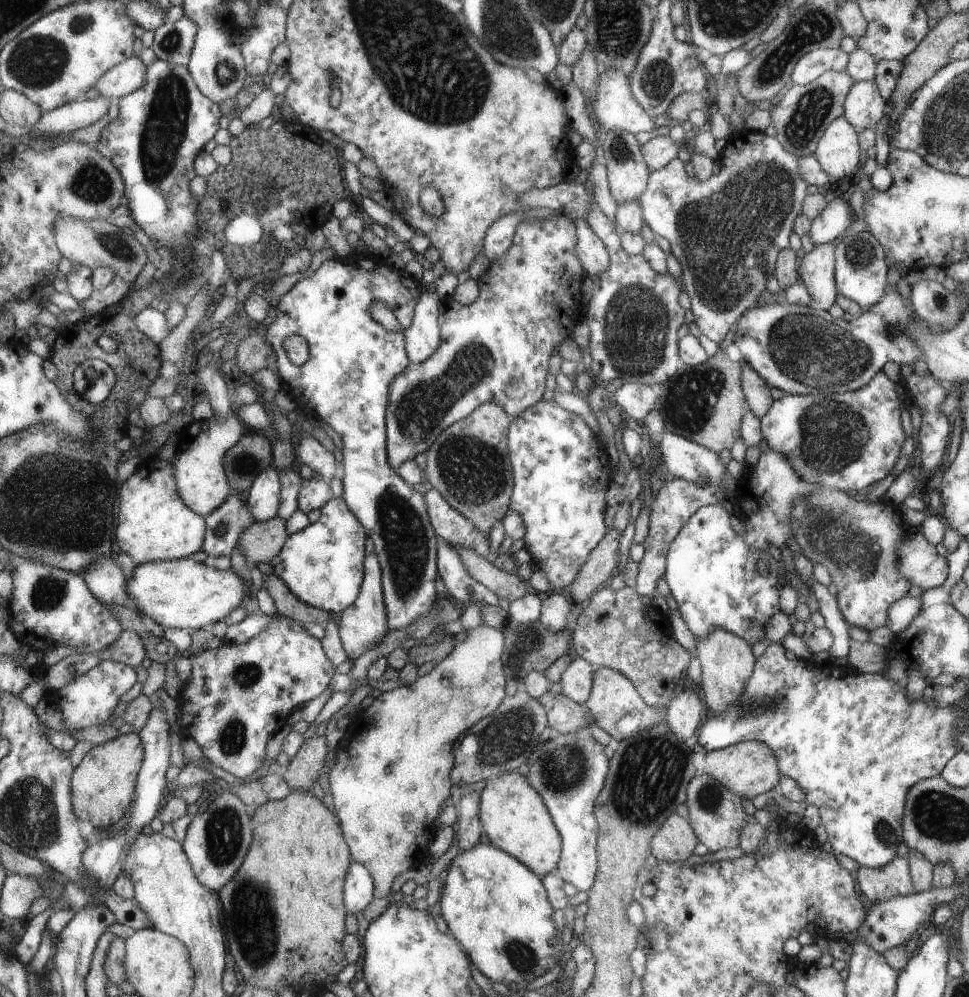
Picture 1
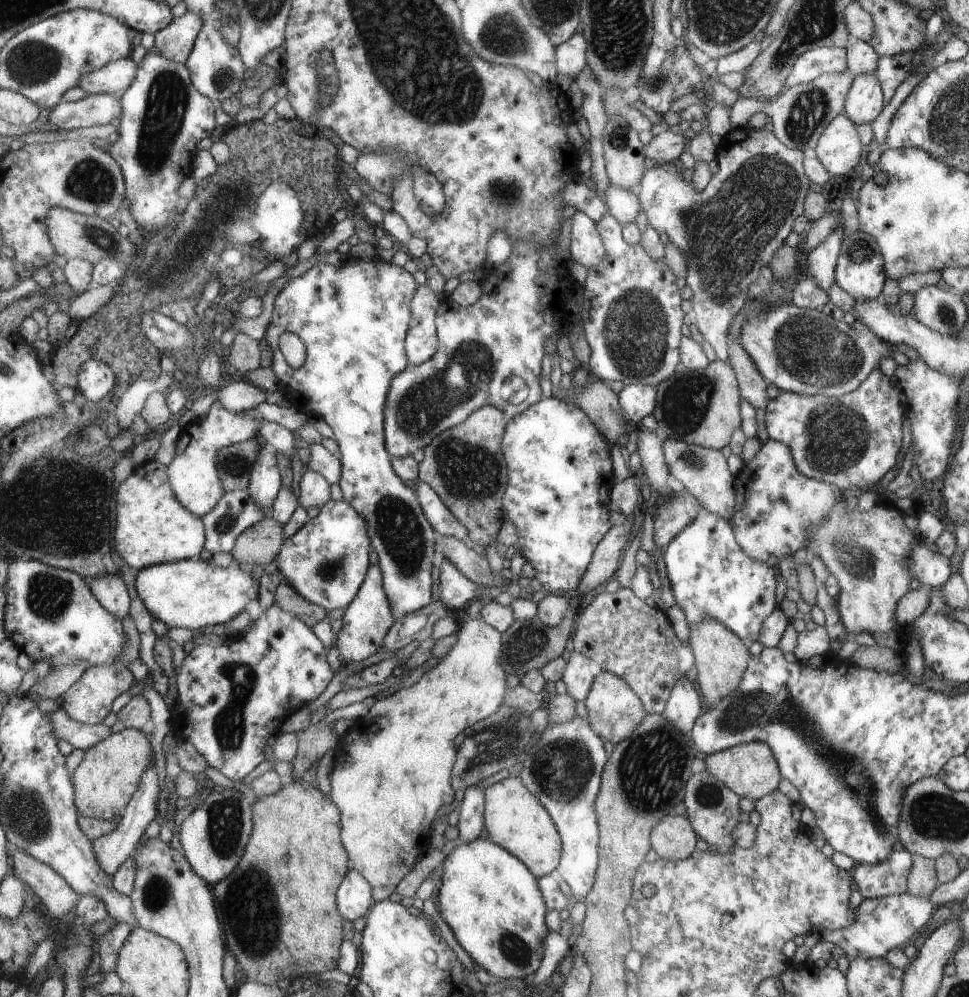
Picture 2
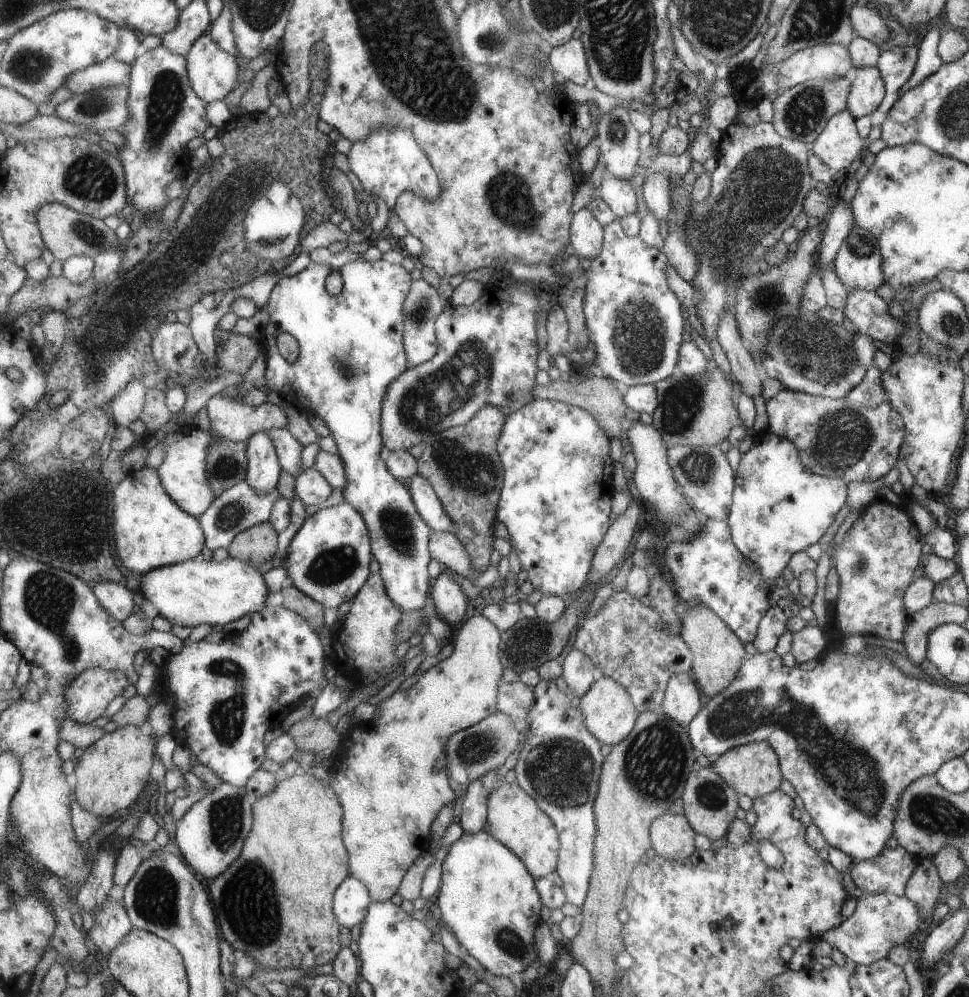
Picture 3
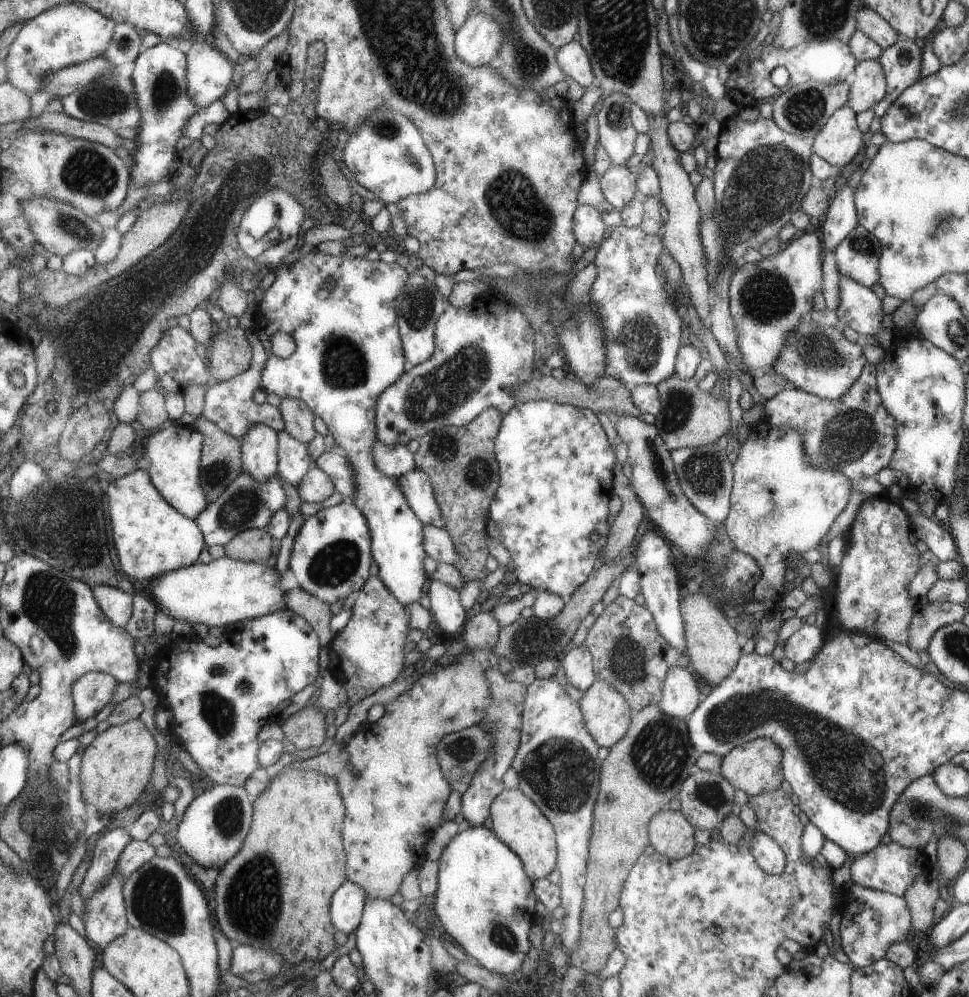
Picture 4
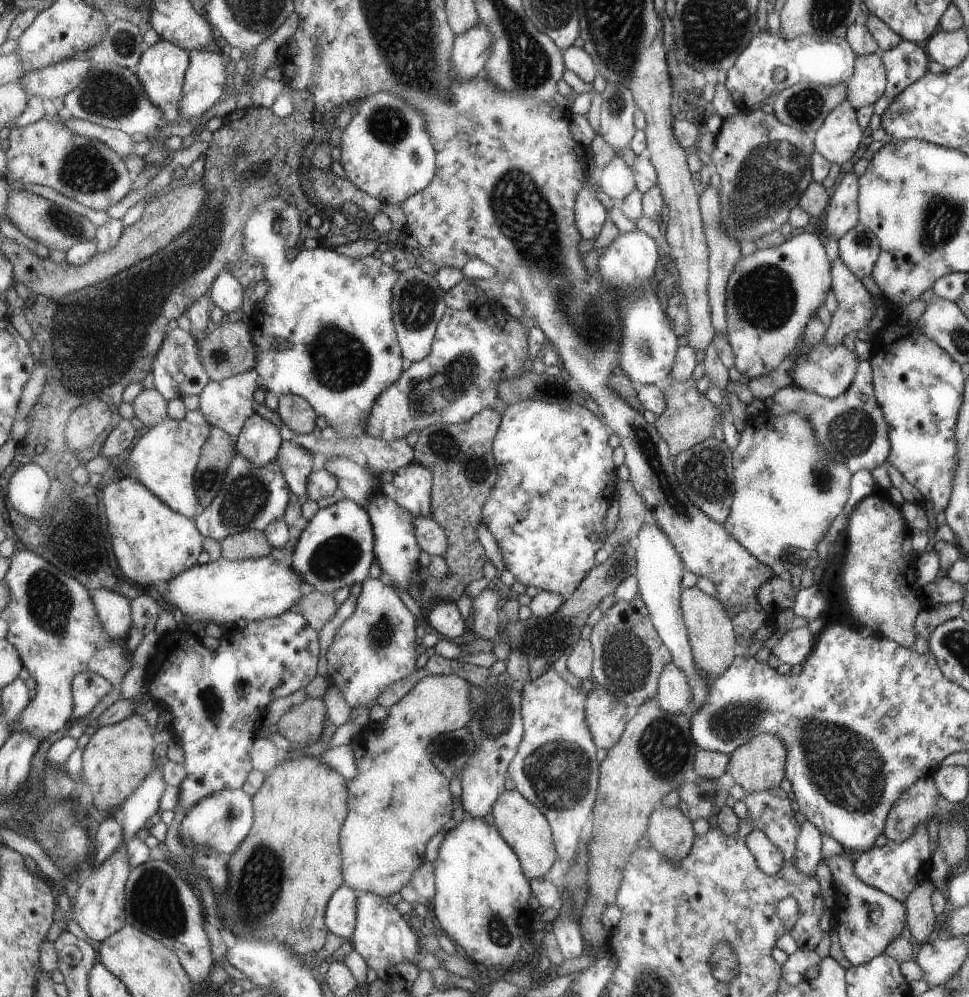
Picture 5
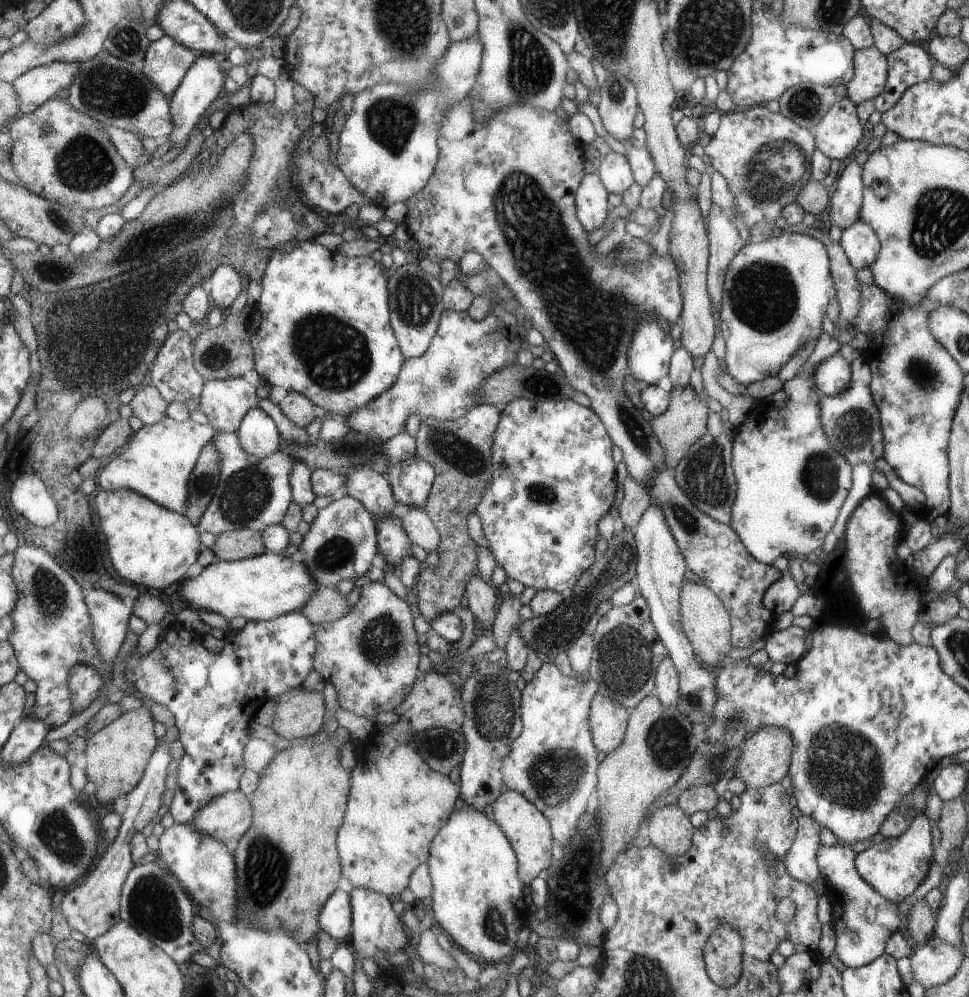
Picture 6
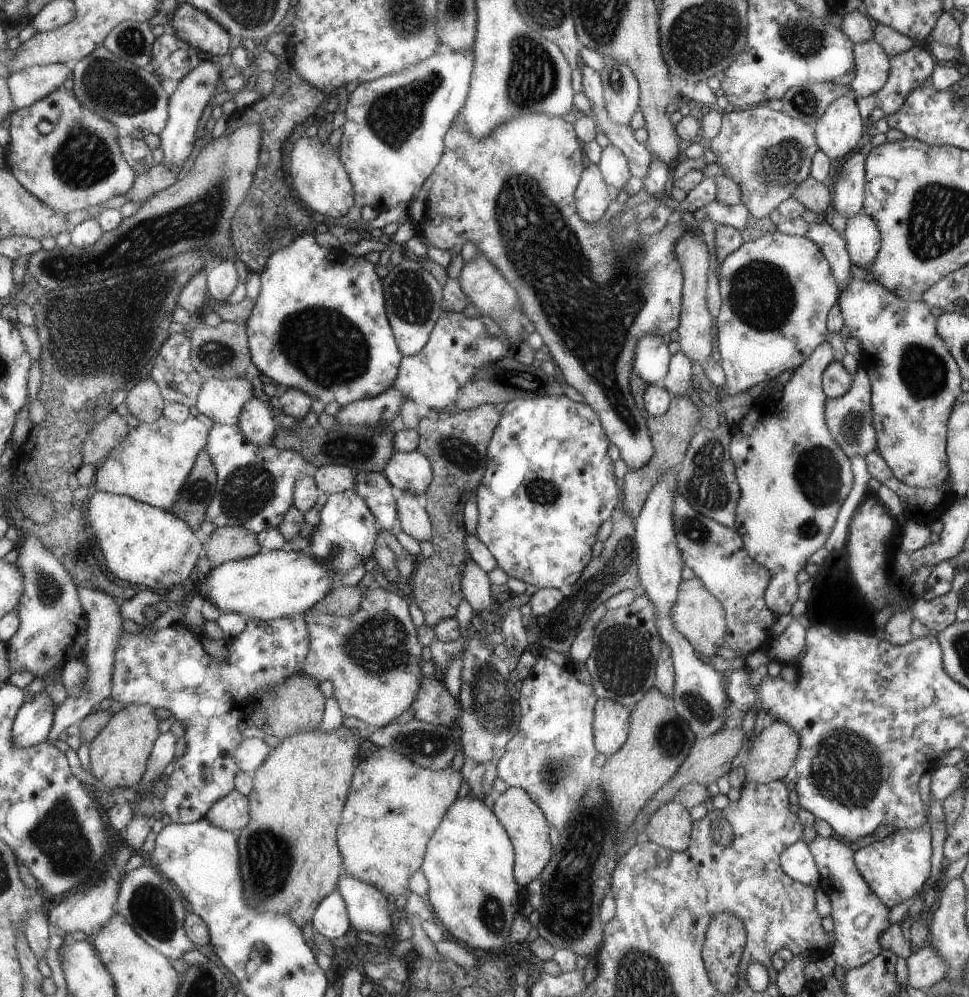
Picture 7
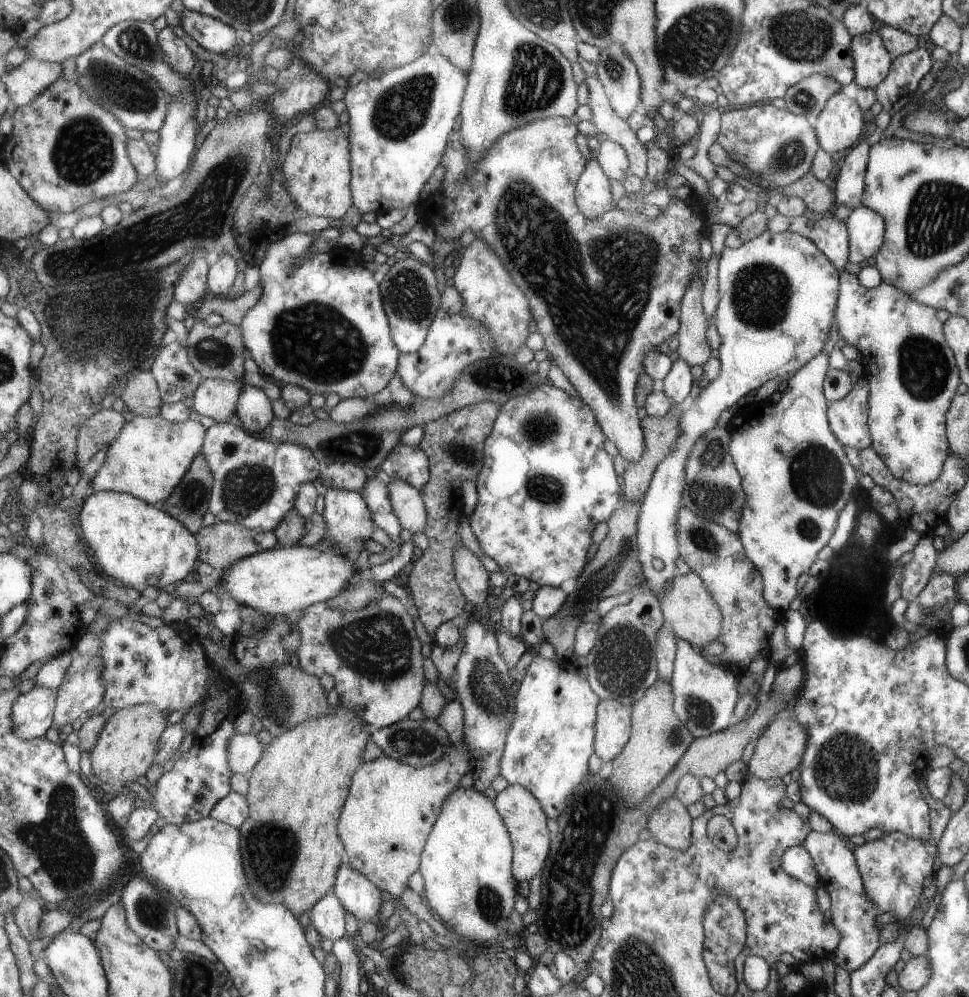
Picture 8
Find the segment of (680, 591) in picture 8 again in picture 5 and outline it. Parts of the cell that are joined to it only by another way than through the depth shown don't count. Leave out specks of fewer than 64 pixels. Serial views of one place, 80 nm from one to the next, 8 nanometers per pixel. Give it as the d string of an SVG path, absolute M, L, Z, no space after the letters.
M695 586L686 588L681 593L681 610L688 641L691 643L694 666L715 680L721 673L725 673L734 661L733 646L735 646L736 636L733 636L732 620L725 616L718 600L713 600L711 596L701 592Z

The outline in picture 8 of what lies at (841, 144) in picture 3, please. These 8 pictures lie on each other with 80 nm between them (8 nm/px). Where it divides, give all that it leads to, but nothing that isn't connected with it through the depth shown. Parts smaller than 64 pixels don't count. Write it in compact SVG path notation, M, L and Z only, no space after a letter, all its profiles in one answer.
M842 90L827 99L813 121L820 147L830 155L845 152L845 148L853 146L863 130L857 102Z

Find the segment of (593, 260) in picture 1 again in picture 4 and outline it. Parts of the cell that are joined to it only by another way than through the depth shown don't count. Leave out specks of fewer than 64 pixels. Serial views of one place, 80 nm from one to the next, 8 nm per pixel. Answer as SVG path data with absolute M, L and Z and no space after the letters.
M577 206L576 215L572 218L572 232L575 243L585 250L597 247L603 238L606 225L600 211L593 206Z

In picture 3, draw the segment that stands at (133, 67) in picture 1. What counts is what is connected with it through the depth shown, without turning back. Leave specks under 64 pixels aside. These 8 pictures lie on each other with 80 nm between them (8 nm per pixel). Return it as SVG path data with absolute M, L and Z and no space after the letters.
M110 57L104 62L73 72L63 86L73 93L89 93L101 86L123 86L125 78L132 77L132 66Z

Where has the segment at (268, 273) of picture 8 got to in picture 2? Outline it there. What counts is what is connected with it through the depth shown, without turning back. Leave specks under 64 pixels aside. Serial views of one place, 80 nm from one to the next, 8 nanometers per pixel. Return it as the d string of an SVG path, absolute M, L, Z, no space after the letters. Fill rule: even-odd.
M359 258L358 262L353 264L347 264L347 266L331 266L320 262L317 265L308 266L304 270L299 272L291 273L288 275L287 284L285 288L274 296L275 309L273 314L273 322L269 330L267 330L266 341L273 351L273 359L271 368L273 372L277 374L279 378L280 390L285 392L292 388L295 392L299 392L299 396L303 399L303 402L307 405L308 409L313 410L315 414L318 414L332 429L335 438L334 440L338 443L338 448L341 453L341 461L343 466L343 474L341 482L339 484L342 493L344 494L344 501L350 506L353 506L357 510L358 514L368 523L369 538L372 539L372 548L378 555L378 562L383 570L384 575L384 586L385 593L389 596L389 601L393 606L393 614L396 615L396 619L404 619L404 617L411 615L416 610L421 610L427 605L431 604L433 600L433 566L436 566L439 562L439 556L435 552L435 530L433 530L432 523L429 522L421 504L419 502L419 496L414 487L409 488L407 482L397 472L393 470L392 456L388 452L385 440L385 408L388 405L388 395L393 383L393 380L401 373L406 370L410 364L408 355L406 352L406 337L409 333L409 322L412 322L412 310L411 302L413 296L417 293L417 280L413 278L413 274L410 274L403 268L403 266L395 266L391 264L391 261L384 262L383 260L364 260ZM285 332L294 333L305 342L307 346L307 362L301 366L301 368L293 368L289 362L287 362L283 352L280 350L280 337Z

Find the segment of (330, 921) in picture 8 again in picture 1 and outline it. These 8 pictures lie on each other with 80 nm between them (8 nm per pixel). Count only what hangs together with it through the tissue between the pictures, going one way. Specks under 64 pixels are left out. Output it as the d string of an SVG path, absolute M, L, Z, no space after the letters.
M353 862L345 880L343 896L345 896L345 908L348 914L357 914L363 911L373 900L375 892L375 880L373 874L361 864Z

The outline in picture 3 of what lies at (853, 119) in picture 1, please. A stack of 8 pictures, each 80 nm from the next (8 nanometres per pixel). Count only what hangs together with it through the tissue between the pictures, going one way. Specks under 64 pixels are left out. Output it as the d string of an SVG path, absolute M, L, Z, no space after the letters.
M877 66L853 69L846 110L853 119L873 113L884 99L884 80Z

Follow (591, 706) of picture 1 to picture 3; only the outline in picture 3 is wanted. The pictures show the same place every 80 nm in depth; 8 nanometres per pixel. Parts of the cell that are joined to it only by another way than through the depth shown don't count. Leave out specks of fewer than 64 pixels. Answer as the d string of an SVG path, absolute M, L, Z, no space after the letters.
M607 676L595 680L587 688L587 691L579 698L579 708L581 715L584 716L585 727L591 732L593 738L599 740L601 745L611 747L628 737L639 717L639 712L636 710L636 706L633 706L624 687Z

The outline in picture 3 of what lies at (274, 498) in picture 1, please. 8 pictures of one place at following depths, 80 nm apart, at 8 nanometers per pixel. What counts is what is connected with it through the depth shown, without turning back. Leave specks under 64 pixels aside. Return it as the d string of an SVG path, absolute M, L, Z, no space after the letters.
M259 430L249 438L247 458L249 460L248 482L257 494L271 494L278 489L282 466L273 438L265 430Z

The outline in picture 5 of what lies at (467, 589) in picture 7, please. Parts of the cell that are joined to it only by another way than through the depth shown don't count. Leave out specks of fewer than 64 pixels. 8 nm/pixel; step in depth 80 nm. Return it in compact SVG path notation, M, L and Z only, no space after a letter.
M485 589L473 598L474 634L491 642L499 635L499 622L502 619L499 600L504 596L493 589Z

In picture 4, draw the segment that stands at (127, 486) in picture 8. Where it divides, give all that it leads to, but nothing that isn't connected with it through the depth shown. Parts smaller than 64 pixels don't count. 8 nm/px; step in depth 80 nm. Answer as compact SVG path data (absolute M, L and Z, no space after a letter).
M166 425L143 436L145 444L143 456L149 460L147 472L153 480L153 486L165 496L172 506L181 514L197 519L210 504L208 495L201 483L202 454L204 451L204 435L192 425Z

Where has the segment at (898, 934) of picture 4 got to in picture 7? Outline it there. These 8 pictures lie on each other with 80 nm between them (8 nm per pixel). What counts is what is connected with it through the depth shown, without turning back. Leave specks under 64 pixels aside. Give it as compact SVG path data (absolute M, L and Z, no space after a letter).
M817 835L808 843L808 849L821 877L821 889L831 903L830 916L835 940L828 957L832 964L841 966L845 971L857 968L882 951L878 940L880 934L890 925L887 919L890 909L870 890L859 874L854 866L854 852L849 849L847 842L836 836L823 838Z

